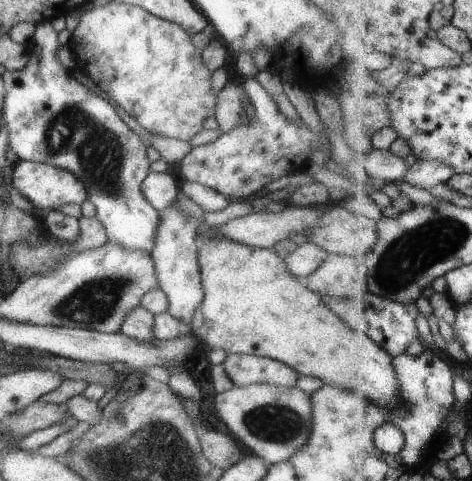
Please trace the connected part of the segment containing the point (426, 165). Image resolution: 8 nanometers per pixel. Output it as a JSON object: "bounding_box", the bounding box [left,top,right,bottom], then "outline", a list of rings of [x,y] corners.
{"bounding_box":[404,160,456,190],"outline":[[[418,160],[404,180],[414,186],[432,190],[440,183],[448,184],[449,180],[456,174],[454,168],[442,161]]]}

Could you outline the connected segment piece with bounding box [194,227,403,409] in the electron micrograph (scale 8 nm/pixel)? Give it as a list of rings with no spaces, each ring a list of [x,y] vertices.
[[[209,227],[205,232],[198,233],[197,236],[198,262],[201,268],[201,279],[205,290],[205,295],[200,306],[205,322],[199,329],[194,330],[194,333],[199,340],[202,340],[204,344],[208,344],[211,349],[225,350],[227,354],[246,353],[247,355],[258,355],[259,357],[268,357],[283,362],[284,364],[291,366],[296,372],[299,372],[300,375],[316,376],[316,378],[320,378],[324,385],[339,386],[352,393],[358,393],[359,396],[363,396],[363,394],[366,393],[369,399],[372,399],[381,407],[395,409],[402,404],[401,384],[398,371],[396,370],[395,356],[392,356],[390,352],[384,350],[384,347],[380,346],[379,343],[371,336],[368,336],[366,332],[364,332],[364,334],[352,332],[352,329],[337,314],[332,312],[332,309],[321,299],[319,294],[312,292],[305,285],[303,279],[299,279],[294,273],[291,273],[287,269],[285,260],[278,256],[274,248],[256,248],[236,242],[235,240],[221,235],[215,228],[216,227]]]

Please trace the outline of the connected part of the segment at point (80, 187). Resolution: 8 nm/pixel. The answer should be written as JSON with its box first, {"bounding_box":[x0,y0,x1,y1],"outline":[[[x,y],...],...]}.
{"bounding_box":[12,159,87,212],"outline":[[[18,159],[13,165],[12,176],[13,188],[38,211],[48,212],[70,203],[81,205],[87,199],[85,184],[79,178],[70,171],[49,164]]]}

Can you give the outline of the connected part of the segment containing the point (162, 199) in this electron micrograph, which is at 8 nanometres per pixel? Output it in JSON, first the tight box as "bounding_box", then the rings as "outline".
{"bounding_box":[142,172,180,210],"outline":[[[150,172],[142,182],[142,192],[156,210],[170,207],[180,196],[176,178],[170,172]]]}

